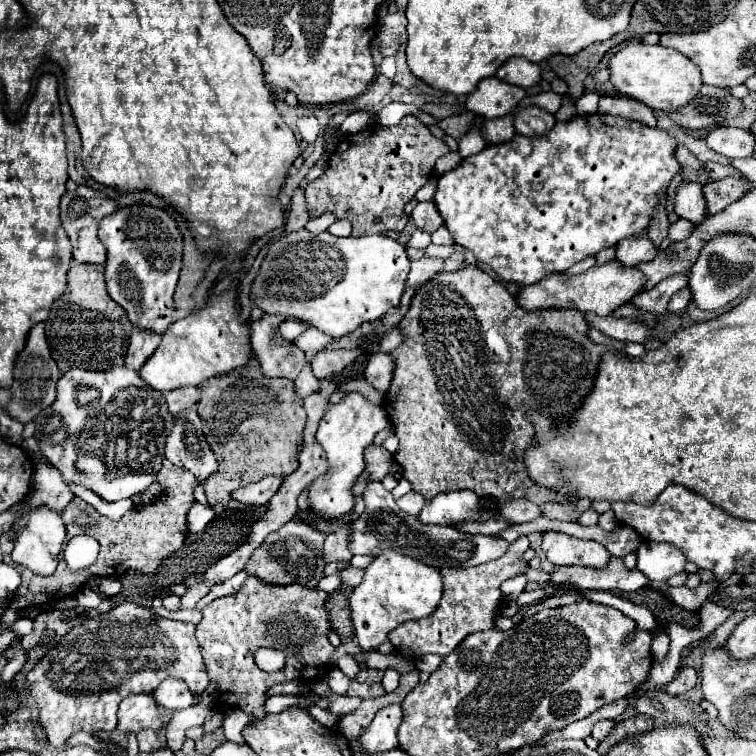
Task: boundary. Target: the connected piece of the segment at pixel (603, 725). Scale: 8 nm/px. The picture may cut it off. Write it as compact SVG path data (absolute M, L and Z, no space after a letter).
M600 720L600 722L596 722L594 728L592 728L592 736L594 736L596 740L602 740L612 728L614 728L614 720Z

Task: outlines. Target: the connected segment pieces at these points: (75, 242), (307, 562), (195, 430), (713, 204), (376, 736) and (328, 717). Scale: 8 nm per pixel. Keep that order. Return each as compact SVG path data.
M86 184L76 186L74 190L68 190L62 196L62 204L60 204L60 216L62 216L62 226L72 242L72 254L76 262L94 262L94 264L104 264L106 260L106 248L102 246L102 242L96 236L98 230L98 222L106 216L112 214L116 210L116 200L108 198L104 192L94 190Z
M290 520L286 522L278 532L272 532L266 536L262 546L252 552L250 560L244 566L244 572L248 576L262 578L262 582L270 582L274 586L286 586L286 584L300 584L306 588L314 588L322 580L324 572L324 558L322 558L322 544L324 534L306 526L302 520Z
M196 404L174 416L174 426L166 438L164 456L174 462L174 466L190 470L198 482L204 482L212 472L218 470L214 452L202 434Z
M724 178L720 182L708 182L704 184L704 198L706 198L706 212L708 216L714 216L722 212L728 204L742 198L746 190L746 182L740 178Z
M390 704L374 716L370 726L364 728L364 732L358 740L362 742L362 746L368 752L384 752L384 750L398 748L396 730L398 730L400 722L402 722L400 704Z
M310 706L308 712L310 712L310 716L312 716L316 722L320 722L320 724L326 726L326 728L334 728L334 726L338 724L338 718L334 718L328 710L324 710L324 708L320 708L320 706Z

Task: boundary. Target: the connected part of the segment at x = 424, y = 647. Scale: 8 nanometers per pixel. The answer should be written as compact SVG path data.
M520 536L516 542L508 546L508 552L494 560L486 562L474 568L442 568L442 580L444 580L444 596L438 604L438 608L422 620L410 620L402 626L394 628L390 632L390 642L410 660L418 660L426 654L438 654L448 656L466 636L490 630L494 626L494 618L498 614L498 608L504 604L504 594L500 590L502 582L524 574L528 570L528 564L522 560L522 554L528 550L528 538Z

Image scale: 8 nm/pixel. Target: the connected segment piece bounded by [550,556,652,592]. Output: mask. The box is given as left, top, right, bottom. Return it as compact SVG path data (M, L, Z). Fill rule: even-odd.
M610 556L606 568L582 568L582 566L564 566L550 576L556 584L572 584L582 590L640 590L652 582L638 570L628 570L622 558Z

